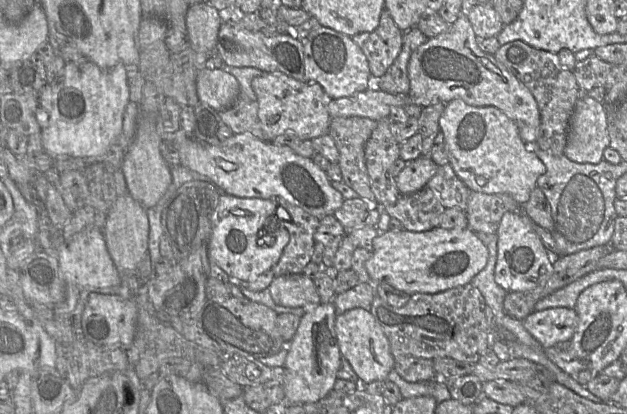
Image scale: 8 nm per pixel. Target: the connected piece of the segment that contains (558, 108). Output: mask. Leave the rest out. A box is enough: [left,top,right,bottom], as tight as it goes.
[493,40,579,155]

